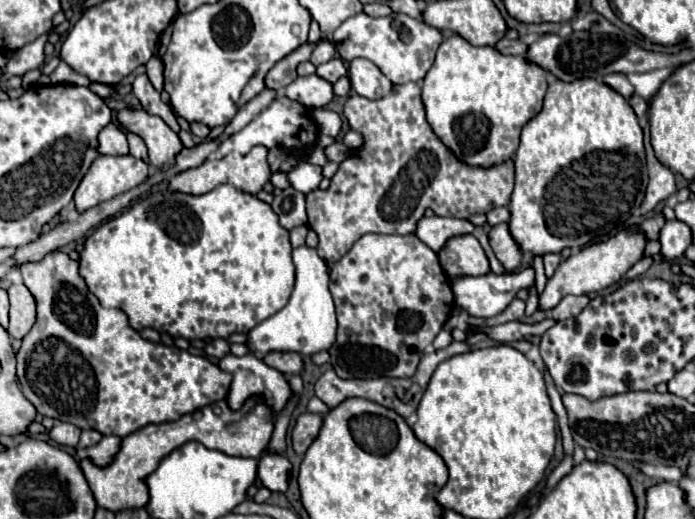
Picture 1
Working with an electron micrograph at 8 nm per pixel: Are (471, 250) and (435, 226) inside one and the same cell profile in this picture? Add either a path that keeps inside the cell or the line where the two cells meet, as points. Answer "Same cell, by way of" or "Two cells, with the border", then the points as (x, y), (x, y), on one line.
Two cells, with the border (437, 253), (443, 247), (444, 241), (448, 240), (448, 237), (456, 236), (458, 233), (473, 233)

